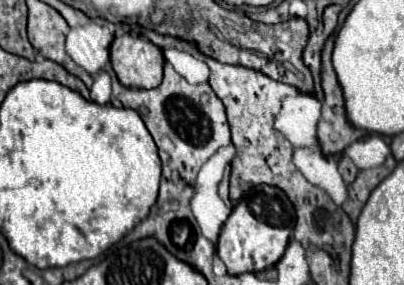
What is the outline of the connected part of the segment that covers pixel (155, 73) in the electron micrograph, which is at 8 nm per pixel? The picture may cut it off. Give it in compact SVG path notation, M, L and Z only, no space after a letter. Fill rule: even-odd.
M122 35L110 45L110 63L118 81L126 87L154 89L162 81L162 49L144 37Z

